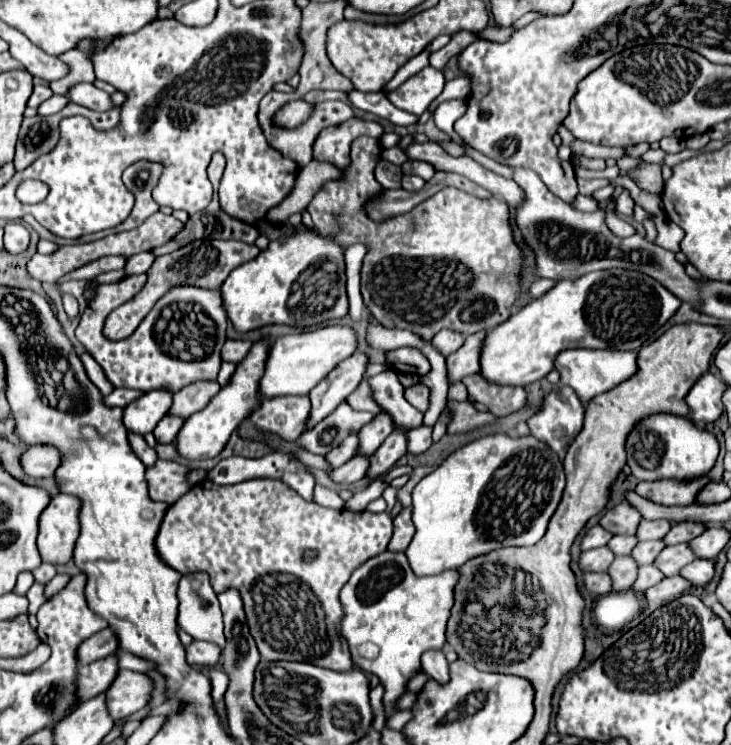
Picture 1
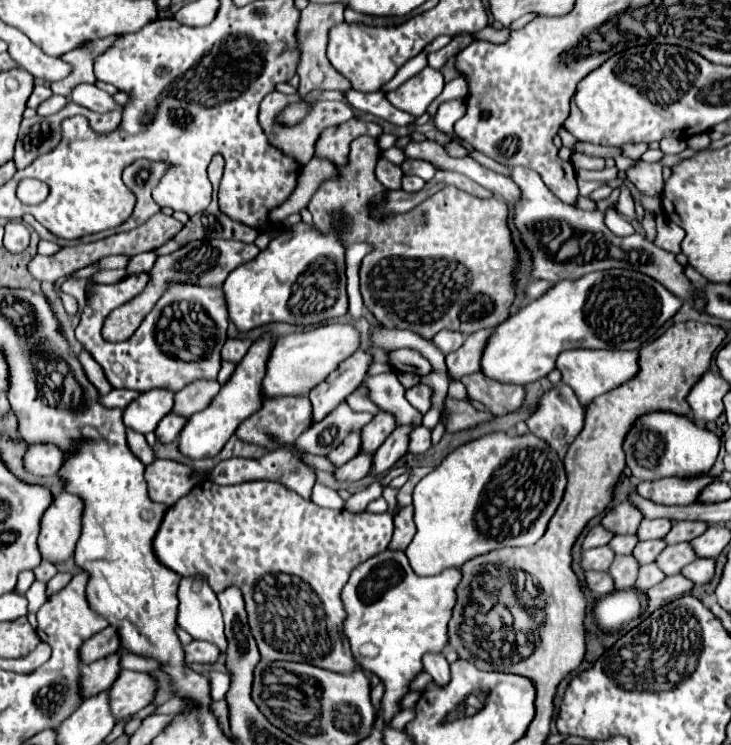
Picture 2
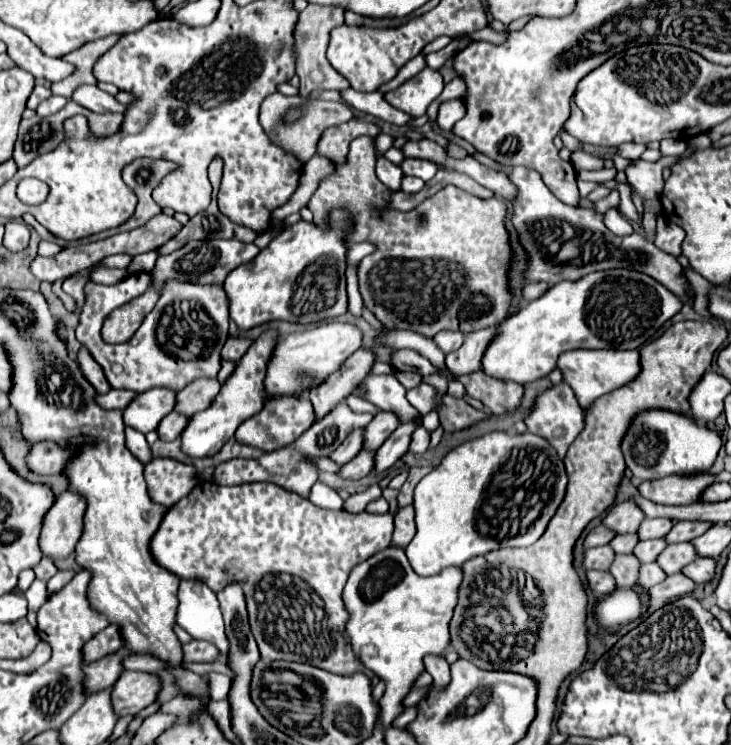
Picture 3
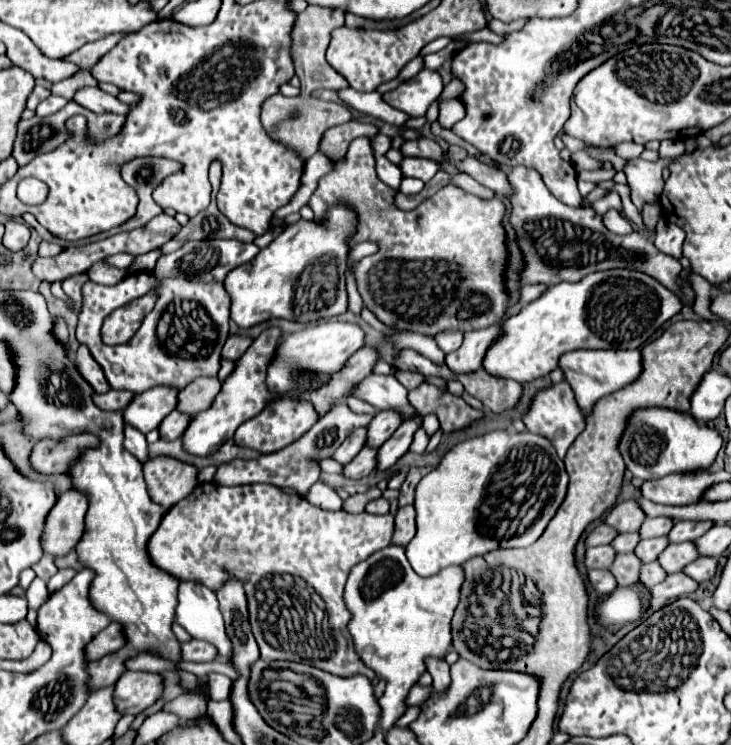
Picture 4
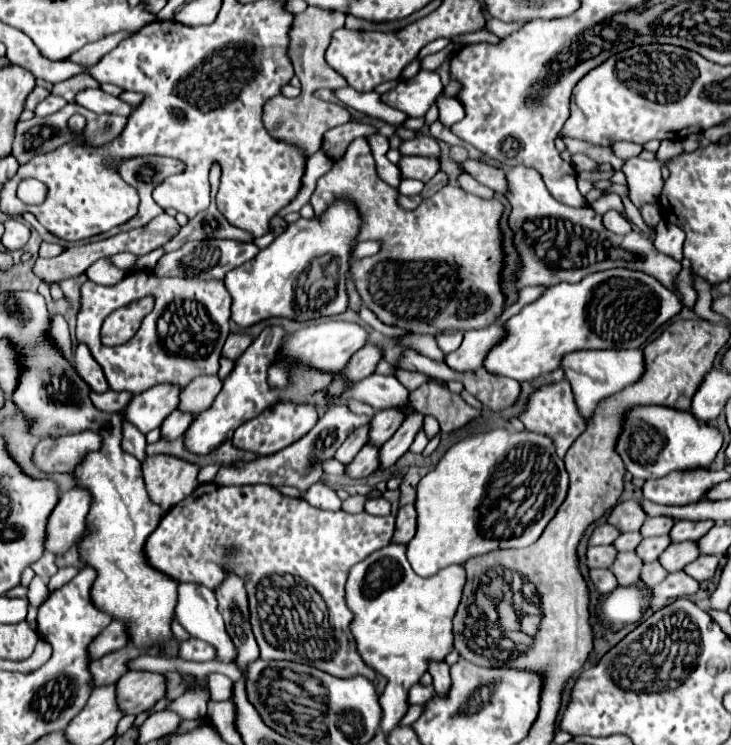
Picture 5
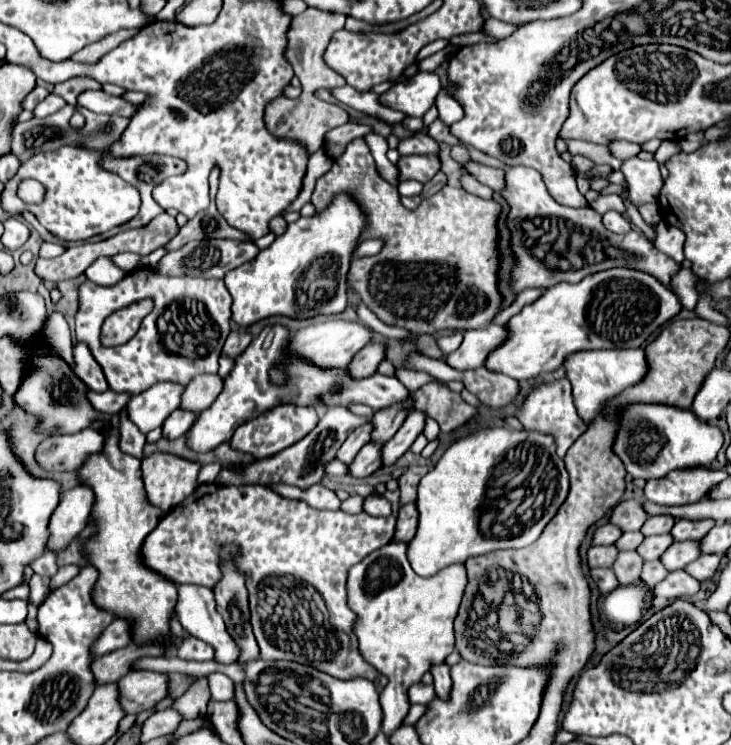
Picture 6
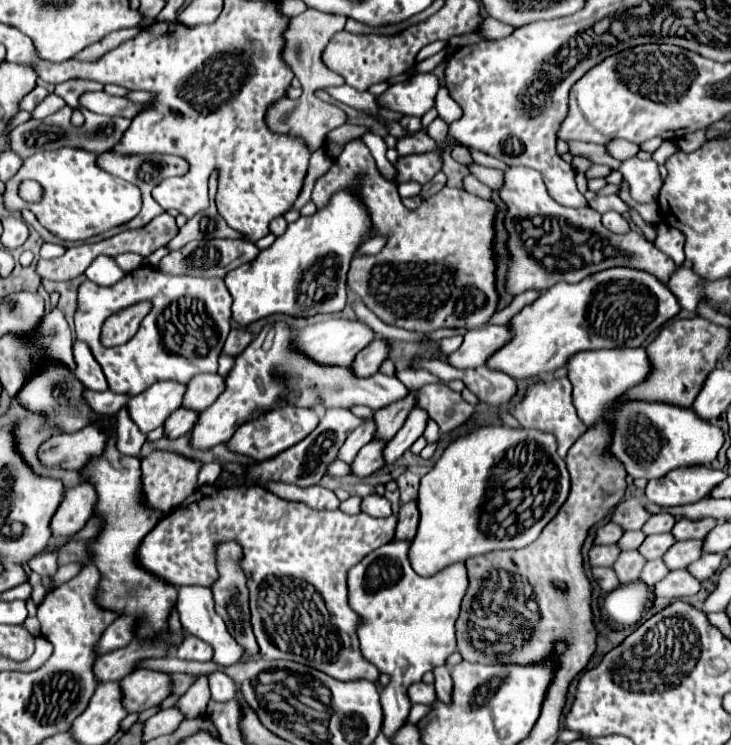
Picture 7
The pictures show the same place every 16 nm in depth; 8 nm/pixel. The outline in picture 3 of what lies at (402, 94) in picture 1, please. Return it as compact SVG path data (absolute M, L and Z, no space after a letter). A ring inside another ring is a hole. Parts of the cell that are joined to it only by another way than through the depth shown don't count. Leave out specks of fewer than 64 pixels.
M424 68L420 74L400 84L396 90L386 92L384 100L394 108L416 118L426 114L426 108L440 96L442 88L444 88L444 82L440 72Z

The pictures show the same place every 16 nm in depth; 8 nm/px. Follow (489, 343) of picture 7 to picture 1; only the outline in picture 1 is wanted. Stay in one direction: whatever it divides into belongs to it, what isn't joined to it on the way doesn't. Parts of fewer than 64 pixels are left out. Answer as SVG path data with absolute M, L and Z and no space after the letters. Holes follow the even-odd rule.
M478 332L466 338L462 348L458 348L454 354L446 356L448 364L448 380L460 382L464 376L476 374L480 370L480 344L484 344L484 336L488 332Z

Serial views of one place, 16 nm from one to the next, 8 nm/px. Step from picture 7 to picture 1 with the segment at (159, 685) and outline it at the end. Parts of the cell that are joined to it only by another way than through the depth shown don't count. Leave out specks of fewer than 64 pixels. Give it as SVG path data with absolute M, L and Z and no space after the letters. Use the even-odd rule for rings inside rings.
M120 670L112 686L106 690L108 696L108 710L112 718L120 720L138 710L142 710L152 696L152 680L146 674Z

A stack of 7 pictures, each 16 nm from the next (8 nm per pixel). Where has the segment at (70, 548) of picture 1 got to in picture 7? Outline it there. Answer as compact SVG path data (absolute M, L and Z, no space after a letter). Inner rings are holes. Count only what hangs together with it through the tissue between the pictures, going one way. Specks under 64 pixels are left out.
M90 482L78 484L70 490L66 490L62 504L58 506L54 518L52 518L52 542L54 546L64 546L68 542L68 536L76 534L84 528L86 520L96 510L96 490Z

